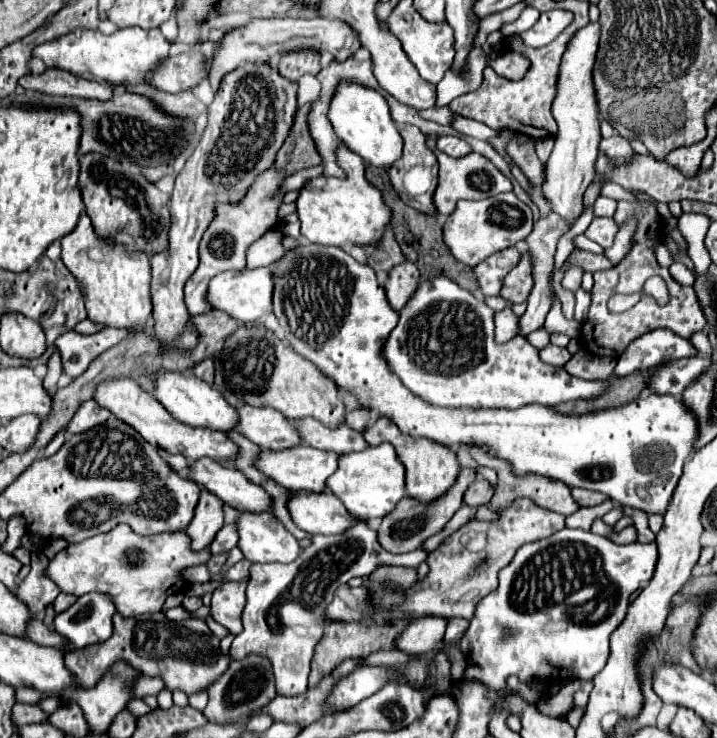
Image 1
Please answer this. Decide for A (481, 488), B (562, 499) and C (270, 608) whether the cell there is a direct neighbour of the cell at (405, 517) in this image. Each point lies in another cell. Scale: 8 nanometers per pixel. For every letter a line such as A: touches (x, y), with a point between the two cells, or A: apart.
A: touches (472, 483)
B: touches (492, 469)
C: touches (382, 545)

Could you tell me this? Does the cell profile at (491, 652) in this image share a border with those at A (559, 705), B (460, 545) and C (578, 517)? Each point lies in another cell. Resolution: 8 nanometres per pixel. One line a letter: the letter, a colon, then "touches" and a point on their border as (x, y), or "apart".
A: touches (572, 678)
B: touches (507, 565)
C: touches (576, 528)

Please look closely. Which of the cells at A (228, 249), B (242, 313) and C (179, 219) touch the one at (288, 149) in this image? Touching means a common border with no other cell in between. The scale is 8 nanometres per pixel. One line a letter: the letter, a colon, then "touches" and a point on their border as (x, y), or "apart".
A: touches (281, 168)
B: apart
C: touches (285, 136)

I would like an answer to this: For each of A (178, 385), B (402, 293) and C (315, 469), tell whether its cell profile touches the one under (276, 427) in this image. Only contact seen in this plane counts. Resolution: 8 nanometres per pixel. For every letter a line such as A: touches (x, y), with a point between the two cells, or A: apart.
A: touches (238, 417)
B: apart
C: touches (282, 449)

